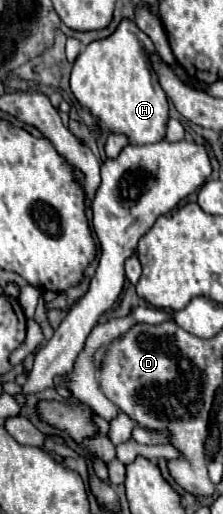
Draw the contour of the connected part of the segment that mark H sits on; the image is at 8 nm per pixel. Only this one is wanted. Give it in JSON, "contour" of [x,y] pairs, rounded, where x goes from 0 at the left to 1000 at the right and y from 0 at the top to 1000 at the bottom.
{"contour":[[[552,41],[498,72],[390,88],[318,138],[318,177],[354,204],[390,212],[444,243],[498,259],[570,263],[570,270],[614,282],[731,274],[758,232],[740,177],[713,169],[659,111],[686,95],[677,76],[605,45]]]}

